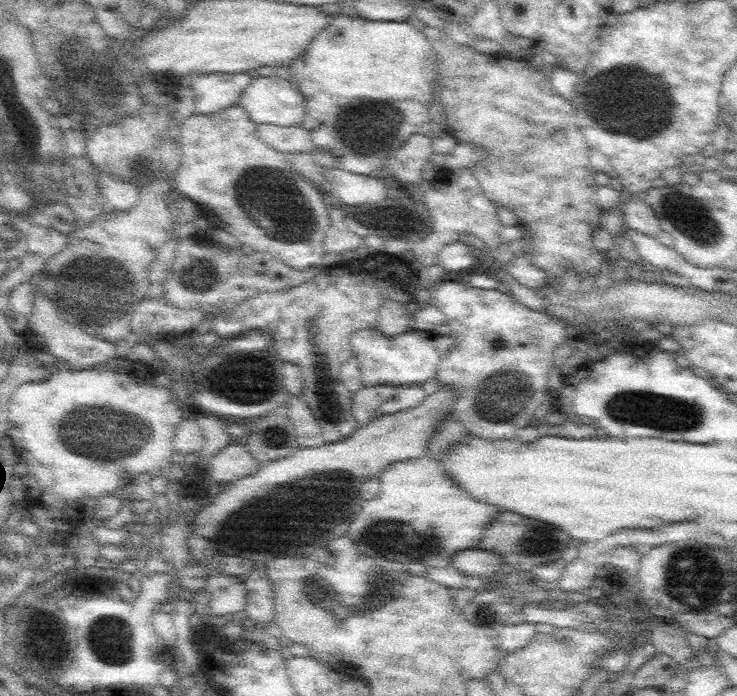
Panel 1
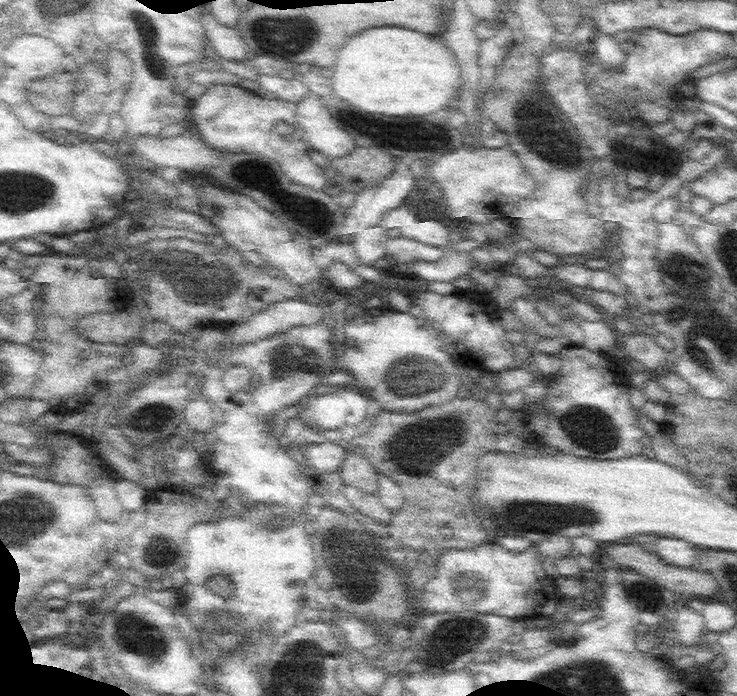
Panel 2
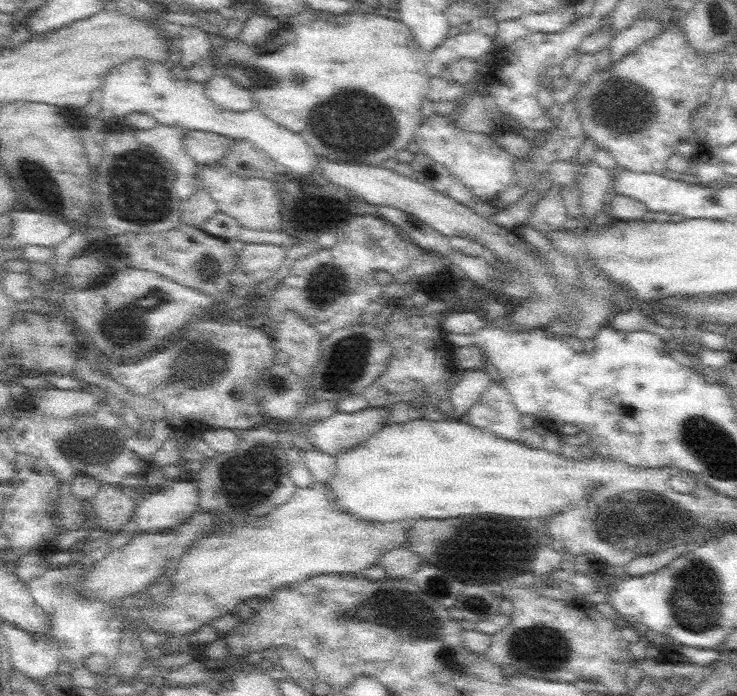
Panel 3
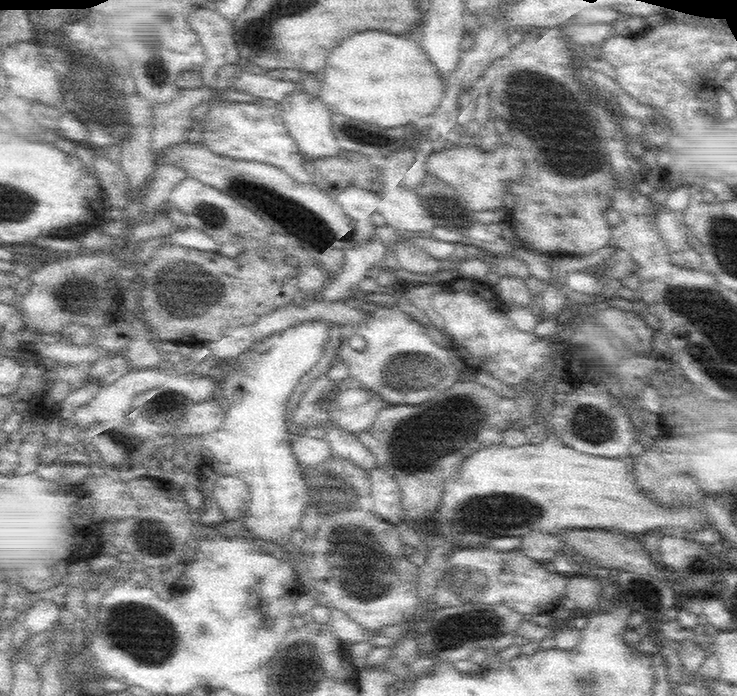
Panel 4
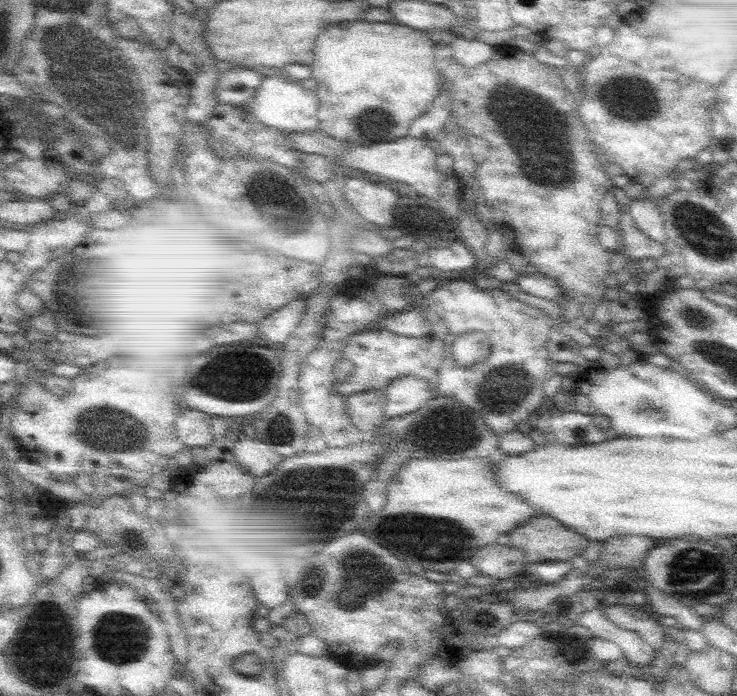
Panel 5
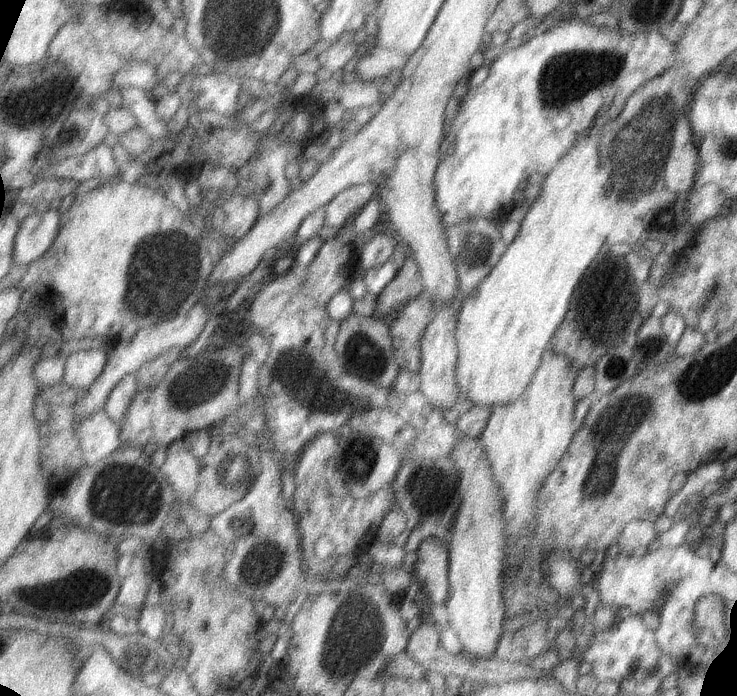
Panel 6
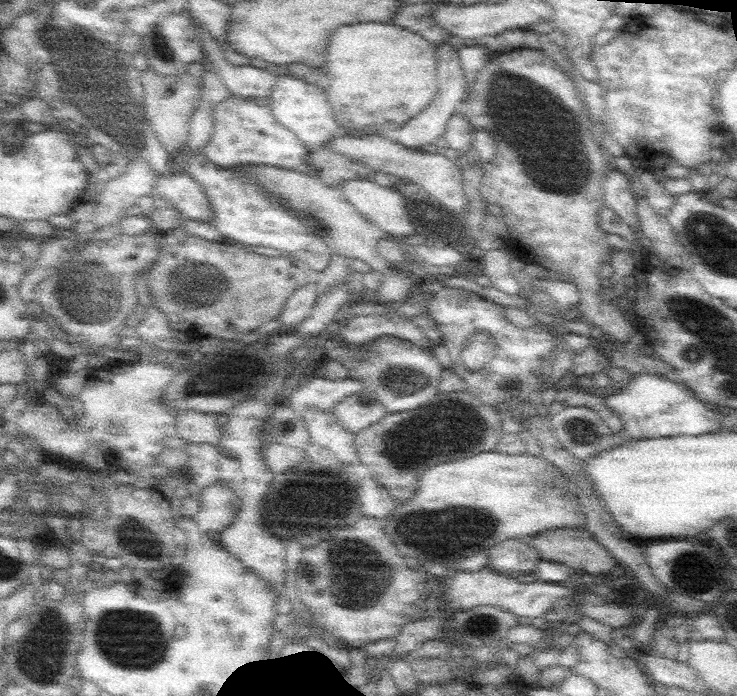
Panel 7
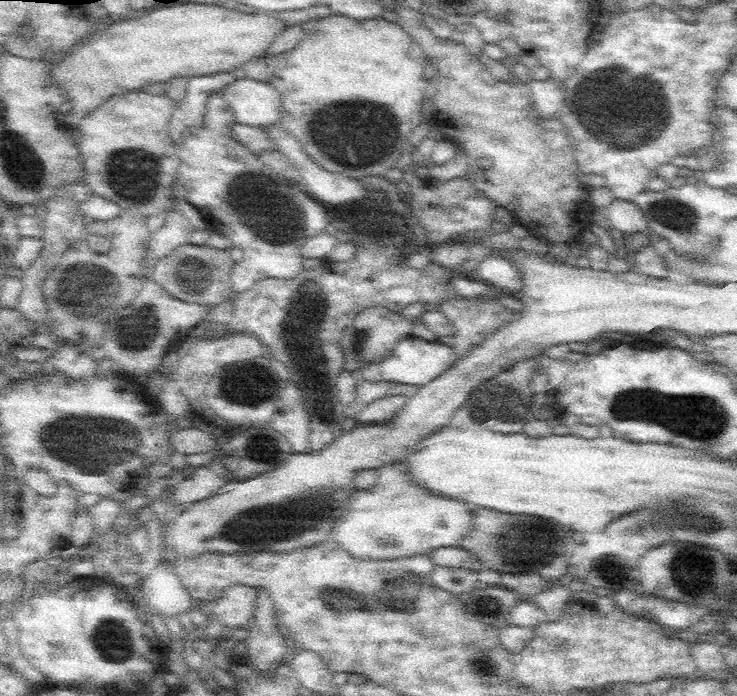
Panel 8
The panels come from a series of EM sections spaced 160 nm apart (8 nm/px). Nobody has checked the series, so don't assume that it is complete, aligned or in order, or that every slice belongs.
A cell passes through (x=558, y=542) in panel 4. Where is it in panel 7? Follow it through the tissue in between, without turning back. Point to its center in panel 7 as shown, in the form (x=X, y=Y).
(x=514, y=558)

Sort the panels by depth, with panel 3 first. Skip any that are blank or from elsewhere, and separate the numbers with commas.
3, 6, 8, 1, 5, 7, 4, 2

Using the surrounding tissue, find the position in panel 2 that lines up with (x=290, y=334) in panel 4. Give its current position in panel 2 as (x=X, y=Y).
(x=289, y=340)

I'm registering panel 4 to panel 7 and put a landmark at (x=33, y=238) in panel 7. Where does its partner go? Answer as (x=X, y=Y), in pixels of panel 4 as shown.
(x=24, y=244)

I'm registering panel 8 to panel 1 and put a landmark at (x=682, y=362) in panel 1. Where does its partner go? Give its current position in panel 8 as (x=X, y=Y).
(x=689, y=359)

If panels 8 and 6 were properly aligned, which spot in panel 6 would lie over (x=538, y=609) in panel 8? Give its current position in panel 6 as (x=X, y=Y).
(x=675, y=298)

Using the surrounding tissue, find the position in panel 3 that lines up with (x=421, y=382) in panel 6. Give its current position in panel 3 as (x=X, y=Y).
(x=357, y=409)

